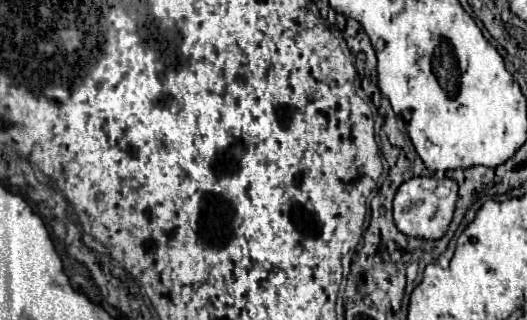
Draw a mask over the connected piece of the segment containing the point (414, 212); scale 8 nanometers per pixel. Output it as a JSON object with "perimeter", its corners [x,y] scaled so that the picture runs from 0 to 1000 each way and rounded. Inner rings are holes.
{"perimeter":[[[789,553],[759,578],[748,616],[748,697],[759,728],[793,747],[831,753],[850,722],[850,703],[861,672],[861,641],[869,622],[869,578],[858,559],[827,559],[827,553]],[[843,578],[854,603],[846,616],[827,609],[827,584]]]}

